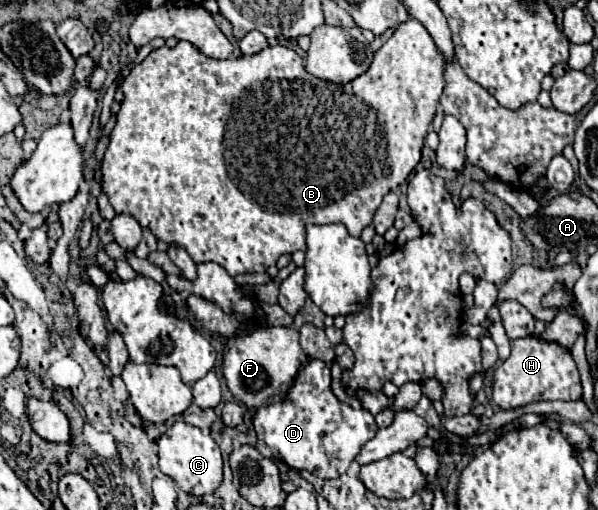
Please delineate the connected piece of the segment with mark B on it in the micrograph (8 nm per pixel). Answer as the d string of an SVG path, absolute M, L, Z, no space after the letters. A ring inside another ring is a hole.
M408 18L406 22L402 22L394 30L394 34L388 38L388 42L374 54L370 68L348 84L334 84L308 74L304 70L304 60L292 48L286 48L286 46L268 46L254 56L240 56L240 58L228 58L228 60L206 58L188 42L178 42L174 48L166 48L166 46L156 48L150 52L150 56L142 64L138 64L130 72L130 76L122 86L124 102L120 112L116 114L116 126L110 134L110 144L102 158L102 190L108 194L118 214L128 212L140 222L140 226L148 226L158 240L186 248L196 264L206 260L216 262L222 268L226 268L230 276L236 276L242 272L264 272L268 266L276 264L278 256L286 252L292 254L296 250L306 250L304 228L308 222L312 224L342 222L352 236L360 236L362 228L366 228L372 222L372 216L380 206L382 198L390 190L396 190L400 184L404 184L408 174L420 162L420 150L430 130L430 124L436 114L436 106L444 88L442 74L444 74L444 58L434 46L434 40L430 38L428 30L414 18ZM332 126L334 126L334 134L338 134L338 140L332 140Z

